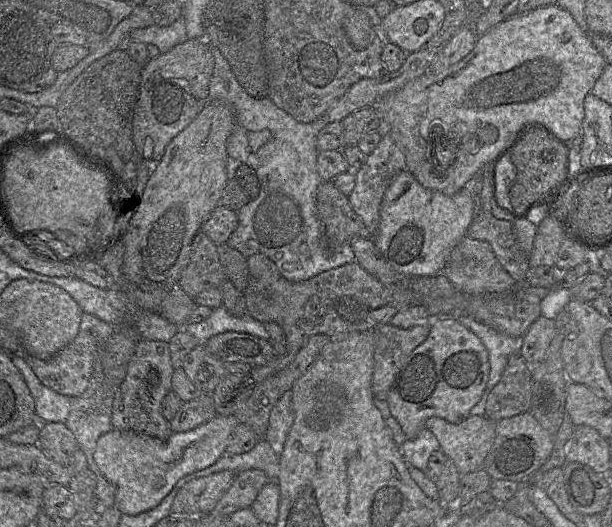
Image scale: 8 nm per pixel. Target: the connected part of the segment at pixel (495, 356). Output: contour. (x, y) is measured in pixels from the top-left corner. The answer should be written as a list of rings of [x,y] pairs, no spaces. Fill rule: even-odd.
[[[469,315],[452,317],[473,332],[486,347],[489,359],[489,376],[483,395],[488,395],[498,383],[511,355],[520,354],[522,337],[512,337],[484,325]]]

